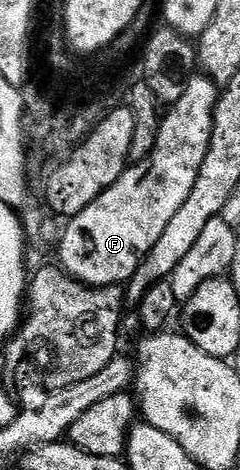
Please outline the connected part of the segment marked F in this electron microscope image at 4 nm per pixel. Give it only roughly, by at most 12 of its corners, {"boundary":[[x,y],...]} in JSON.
{"boundary":[[193,75],[148,158],[65,223],[58,264],[127,285],[194,190],[217,85]]}

